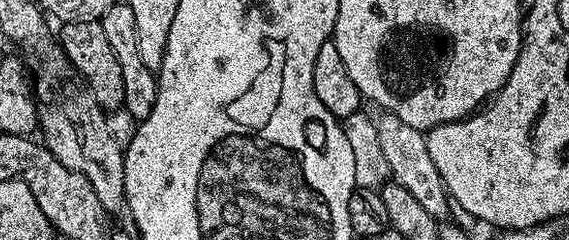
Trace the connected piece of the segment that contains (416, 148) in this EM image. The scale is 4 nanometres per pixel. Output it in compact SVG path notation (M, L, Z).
M384 113L382 117L377 120L376 134L379 137L382 153L386 156L392 181L410 191L422 203L423 210L426 210L439 222L448 219L451 201L445 184L442 182L442 176L431 159L430 150L427 148L425 140L426 135L415 130L413 126L400 121L399 118L395 118L394 115Z

